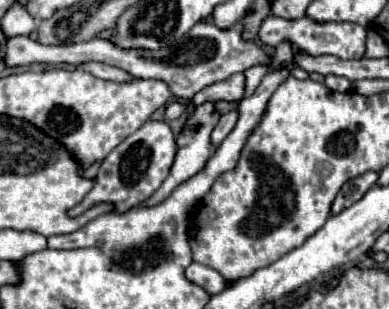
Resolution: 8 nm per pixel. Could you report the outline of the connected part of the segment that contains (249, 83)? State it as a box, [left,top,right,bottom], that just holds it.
[242,66,268,98]

